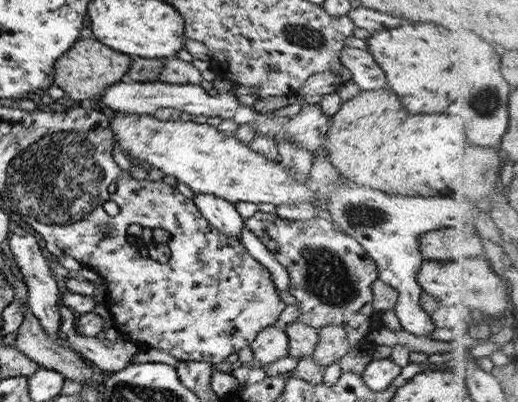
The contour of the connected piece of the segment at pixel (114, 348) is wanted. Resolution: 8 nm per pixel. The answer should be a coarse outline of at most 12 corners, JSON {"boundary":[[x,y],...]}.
{"boundary":[[59,302],[56,331],[64,347],[106,375],[121,371],[135,352],[126,340],[79,335],[75,312]]}

